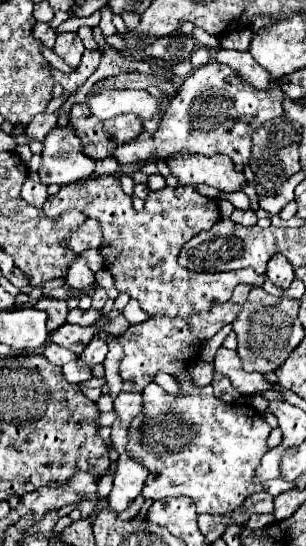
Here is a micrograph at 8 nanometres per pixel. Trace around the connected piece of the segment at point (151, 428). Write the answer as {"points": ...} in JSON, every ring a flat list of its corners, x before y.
{"points":[[187,370,175,376,185,396,171,396,161,386,149,384,143,390,143,414,131,422,127,452,149,468,141,494,153,500,189,496,199,514,233,512,247,496,263,492,263,484,255,480,255,470,267,452,269,424,251,406,227,404,213,396,211,386,193,386]]}

